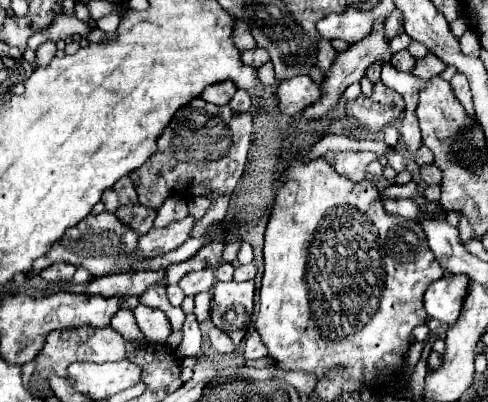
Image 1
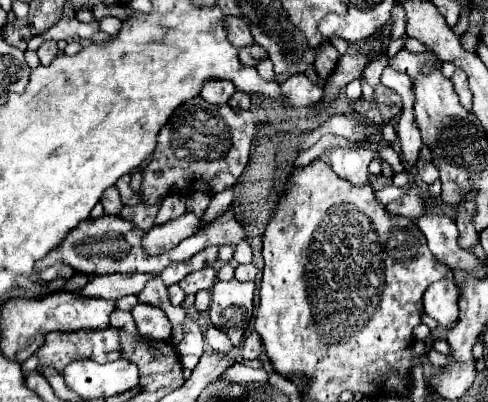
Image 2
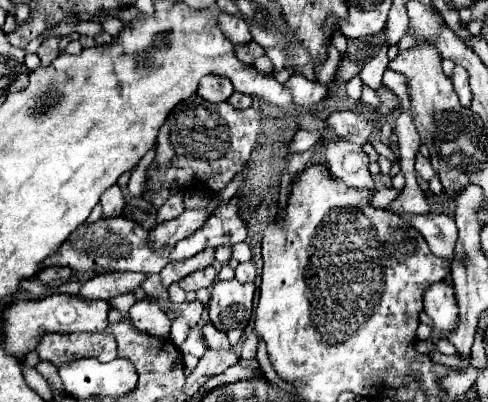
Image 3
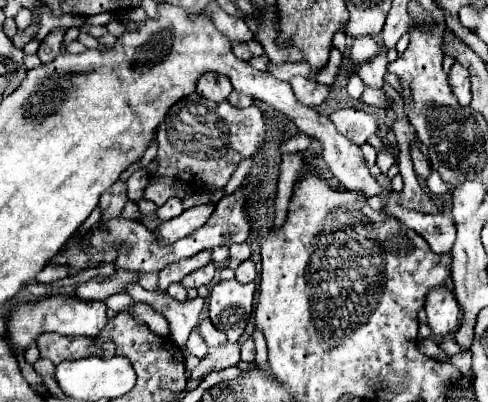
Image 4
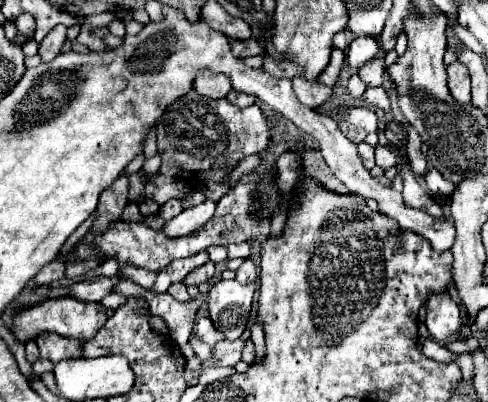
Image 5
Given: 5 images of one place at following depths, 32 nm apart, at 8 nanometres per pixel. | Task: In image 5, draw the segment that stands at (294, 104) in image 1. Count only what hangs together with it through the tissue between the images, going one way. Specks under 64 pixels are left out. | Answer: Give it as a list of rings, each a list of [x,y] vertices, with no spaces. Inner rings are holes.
[[[300,76],[292,78],[292,86],[294,86],[294,92],[296,92],[296,98],[302,104],[306,104],[308,108],[322,106],[330,98],[330,92],[332,92],[332,88],[328,88],[320,82],[308,82]]]

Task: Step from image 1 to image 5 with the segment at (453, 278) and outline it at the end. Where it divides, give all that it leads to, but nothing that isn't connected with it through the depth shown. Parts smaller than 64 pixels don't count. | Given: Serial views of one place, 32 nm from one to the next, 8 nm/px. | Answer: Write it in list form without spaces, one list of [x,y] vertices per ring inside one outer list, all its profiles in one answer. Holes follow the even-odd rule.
[[[430,294],[426,302],[426,326],[430,336],[444,344],[450,336],[456,336],[462,328],[460,306],[452,300],[450,294]]]

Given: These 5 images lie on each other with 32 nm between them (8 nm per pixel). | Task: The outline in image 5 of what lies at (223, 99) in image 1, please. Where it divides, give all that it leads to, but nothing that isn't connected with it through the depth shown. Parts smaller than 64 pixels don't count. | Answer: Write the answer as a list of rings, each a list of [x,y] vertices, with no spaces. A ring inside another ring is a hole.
[[[204,70],[196,76],[194,80],[194,90],[206,98],[212,98],[212,100],[220,100],[220,98],[226,98],[228,92],[232,90],[232,84],[228,80],[228,76],[224,74],[216,74],[216,72],[210,72],[210,70]]]

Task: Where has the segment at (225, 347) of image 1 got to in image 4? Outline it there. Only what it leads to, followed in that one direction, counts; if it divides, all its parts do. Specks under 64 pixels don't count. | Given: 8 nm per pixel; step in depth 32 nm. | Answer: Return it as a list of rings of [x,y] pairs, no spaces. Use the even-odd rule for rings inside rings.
[[[204,320],[198,328],[200,328],[200,336],[204,338],[204,342],[206,342],[208,346],[220,346],[220,344],[226,344],[224,332],[216,330],[216,328],[212,326],[210,320]]]

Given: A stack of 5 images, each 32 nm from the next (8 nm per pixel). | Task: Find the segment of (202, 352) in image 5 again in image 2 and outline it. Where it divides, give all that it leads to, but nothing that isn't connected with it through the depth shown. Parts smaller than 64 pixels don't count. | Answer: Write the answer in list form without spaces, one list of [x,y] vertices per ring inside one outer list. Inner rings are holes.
[[[188,318],[184,322],[184,338],[182,342],[176,346],[176,352],[186,356],[186,354],[194,354],[194,356],[202,356],[202,346],[204,346],[204,338],[202,338],[202,330],[198,326],[198,322],[194,318]]]

